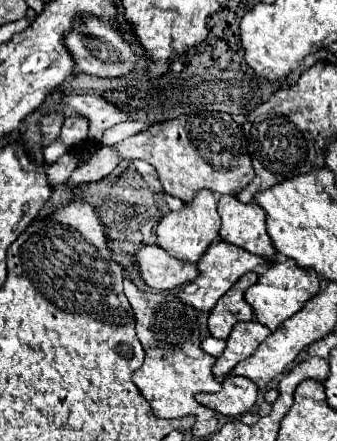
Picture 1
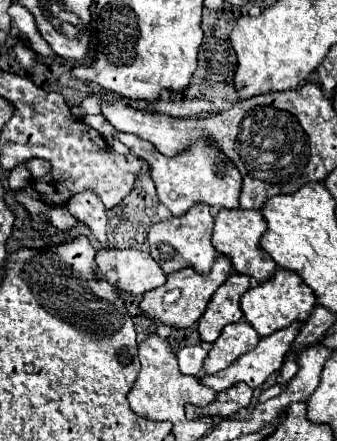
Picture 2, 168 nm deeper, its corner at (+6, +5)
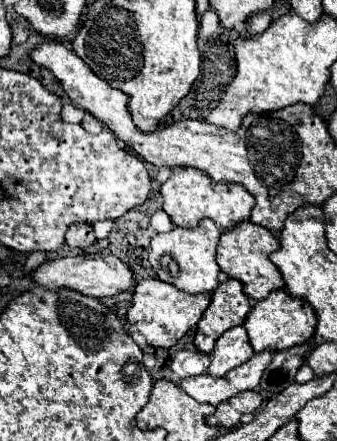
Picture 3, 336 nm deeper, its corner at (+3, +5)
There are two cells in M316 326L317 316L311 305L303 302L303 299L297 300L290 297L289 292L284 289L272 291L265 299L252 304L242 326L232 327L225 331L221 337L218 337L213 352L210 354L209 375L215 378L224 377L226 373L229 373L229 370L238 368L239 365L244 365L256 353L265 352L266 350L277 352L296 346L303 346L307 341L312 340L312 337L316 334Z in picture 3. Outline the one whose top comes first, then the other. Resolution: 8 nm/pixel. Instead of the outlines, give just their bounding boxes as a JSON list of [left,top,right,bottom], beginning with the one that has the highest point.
[[242,289,317,354],[209,326,253,378]]

